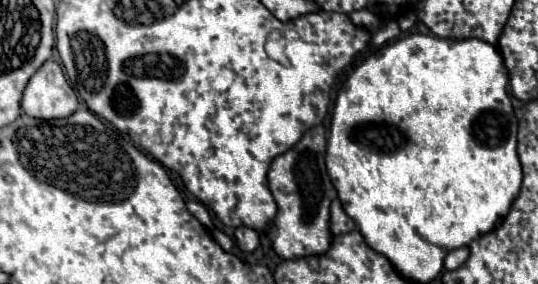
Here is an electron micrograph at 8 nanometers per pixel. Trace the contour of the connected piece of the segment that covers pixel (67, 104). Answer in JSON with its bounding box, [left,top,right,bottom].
[21,59,79,119]

